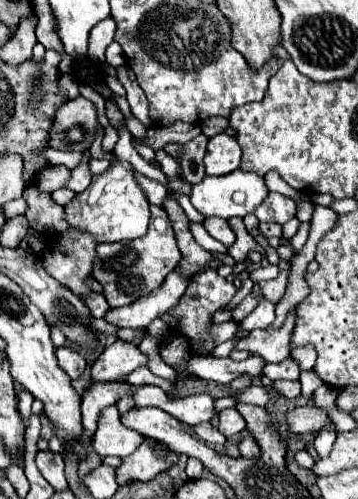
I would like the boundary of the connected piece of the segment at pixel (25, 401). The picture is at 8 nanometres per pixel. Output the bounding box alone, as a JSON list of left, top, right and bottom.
[20,389,34,427]

